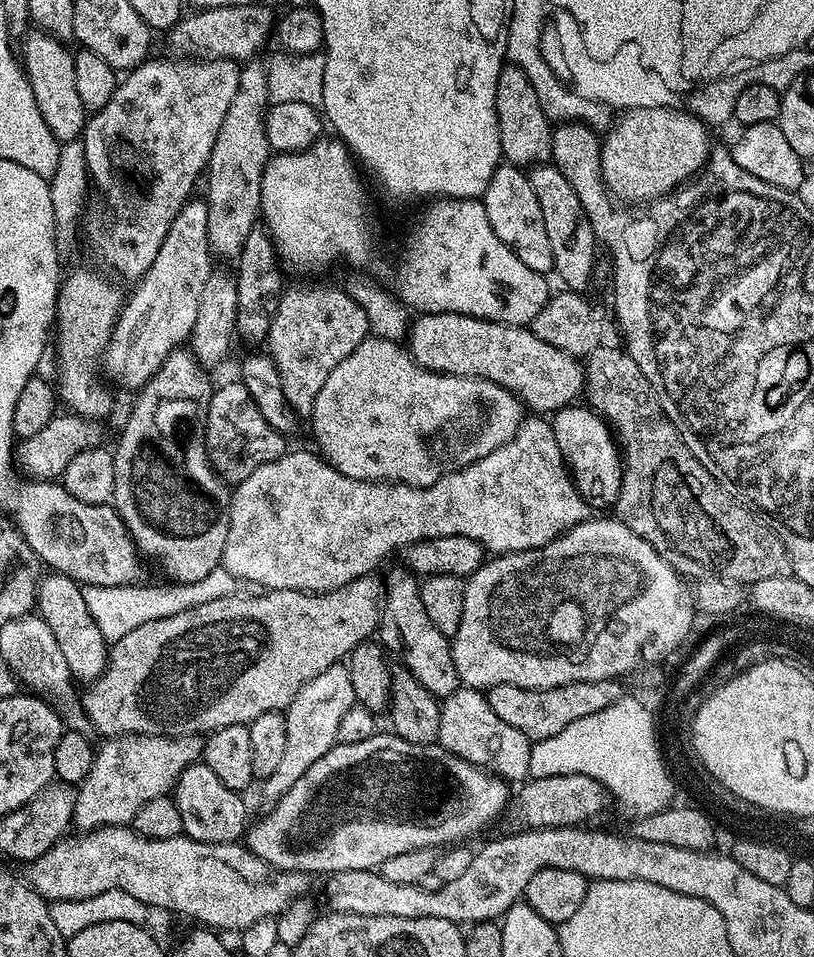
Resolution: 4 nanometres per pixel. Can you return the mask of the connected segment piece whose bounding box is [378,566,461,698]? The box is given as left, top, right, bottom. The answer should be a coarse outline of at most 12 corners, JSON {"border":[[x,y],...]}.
{"border":[[407,568],[382,583],[379,643],[437,698],[461,683]]}

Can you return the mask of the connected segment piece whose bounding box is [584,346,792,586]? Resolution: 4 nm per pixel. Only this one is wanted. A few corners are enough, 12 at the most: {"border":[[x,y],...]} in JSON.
{"border":[[597,346],[587,407],[615,515],[685,577],[792,575],[786,546],[690,454],[638,362]]}

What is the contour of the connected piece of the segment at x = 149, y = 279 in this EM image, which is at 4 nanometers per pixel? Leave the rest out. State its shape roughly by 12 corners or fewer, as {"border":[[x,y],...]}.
{"border":[[208,206],[178,210],[102,361],[143,388],[191,337],[214,270]]}

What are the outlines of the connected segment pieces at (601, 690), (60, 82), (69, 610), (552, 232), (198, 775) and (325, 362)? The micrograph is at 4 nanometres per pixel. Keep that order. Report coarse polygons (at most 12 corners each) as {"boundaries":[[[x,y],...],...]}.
{"boundaries":[[[619,679],[499,684],[490,710],[530,741],[554,738],[625,695]],[[43,30],[23,37],[22,67],[38,111],[61,142],[86,113],[73,49]],[[45,575],[38,615],[80,682],[98,679],[110,644],[81,585]],[[562,170],[527,177],[542,206],[555,275],[583,293],[598,237]],[[208,764],[174,789],[183,835],[237,843],[250,824],[241,793]],[[343,287],[292,288],[266,341],[297,417],[369,339]]]}

